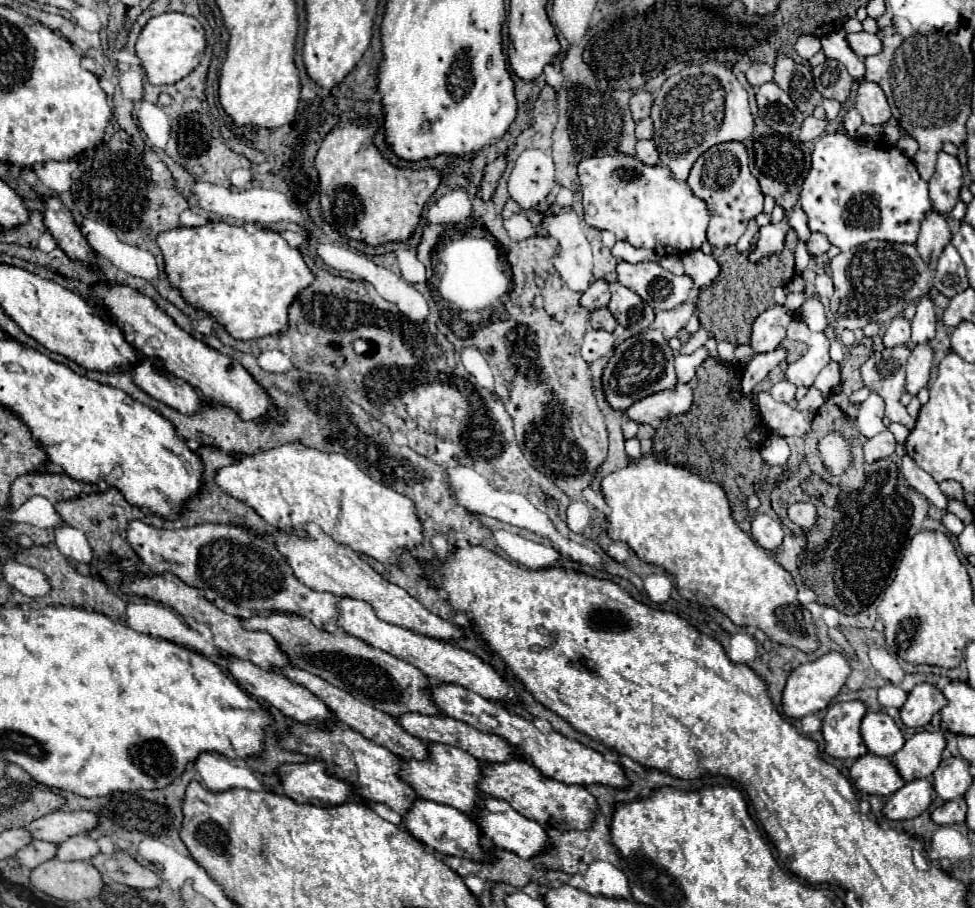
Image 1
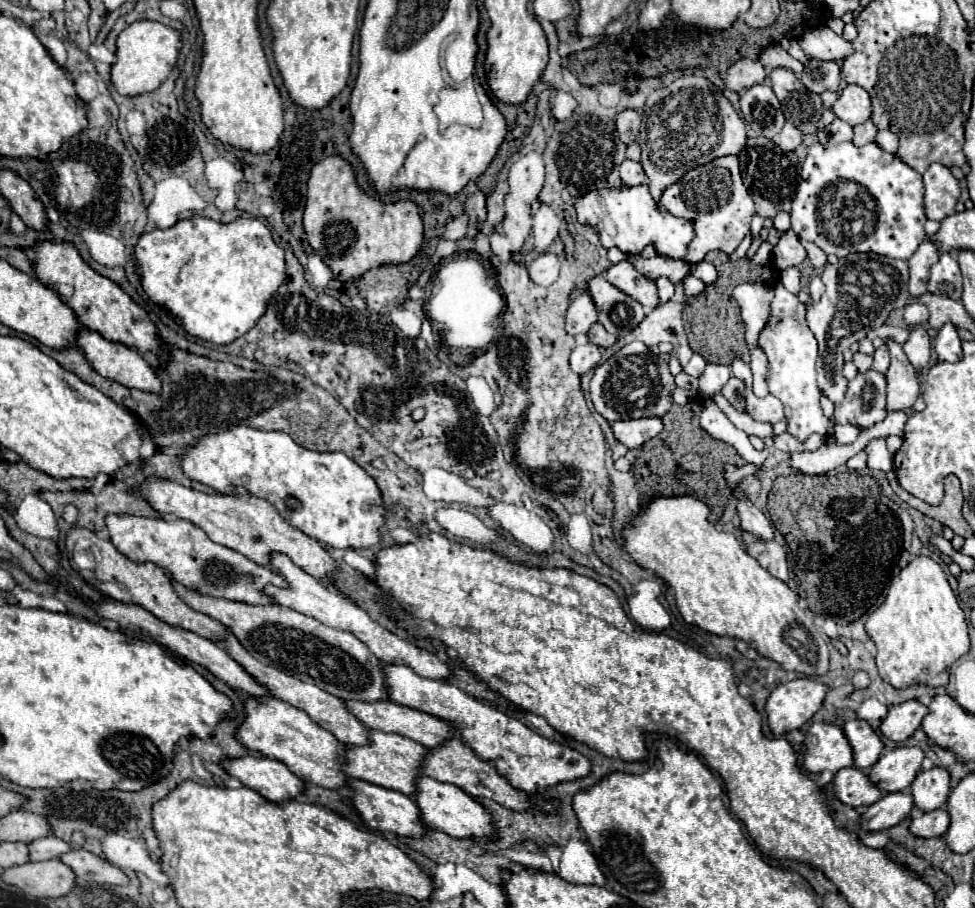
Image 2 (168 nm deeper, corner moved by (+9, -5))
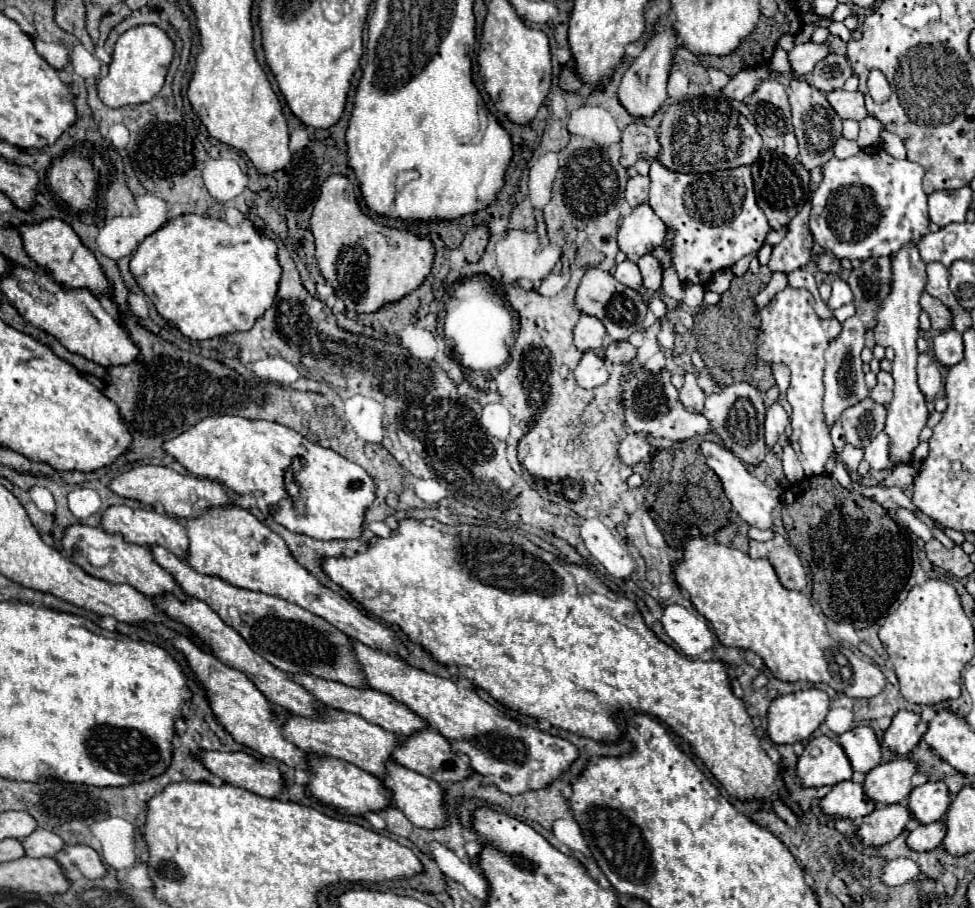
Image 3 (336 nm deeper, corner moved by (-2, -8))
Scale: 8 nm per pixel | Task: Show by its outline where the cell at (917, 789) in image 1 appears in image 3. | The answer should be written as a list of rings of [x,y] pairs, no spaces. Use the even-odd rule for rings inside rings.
[[[905,804],[875,806],[875,812],[863,818],[857,834],[861,834],[867,846],[883,846],[899,836],[909,820],[911,812]]]

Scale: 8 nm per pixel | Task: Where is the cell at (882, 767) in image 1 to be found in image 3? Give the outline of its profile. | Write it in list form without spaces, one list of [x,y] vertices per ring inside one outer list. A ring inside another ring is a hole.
[[[845,780],[833,786],[833,790],[821,800],[821,808],[837,818],[865,818],[875,810],[875,802],[865,794],[863,784]]]

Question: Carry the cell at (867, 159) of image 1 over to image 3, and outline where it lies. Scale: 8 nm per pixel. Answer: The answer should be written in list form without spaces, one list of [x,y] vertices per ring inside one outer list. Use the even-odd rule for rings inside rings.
[[[865,148],[859,154],[839,160],[831,158],[823,166],[823,180],[813,190],[811,196],[811,218],[809,228],[813,240],[837,258],[847,260],[867,260],[879,256],[893,256],[905,244],[919,244],[919,240],[929,234],[927,216],[927,194],[923,192],[925,170],[909,160],[897,160],[889,156],[883,148]]]

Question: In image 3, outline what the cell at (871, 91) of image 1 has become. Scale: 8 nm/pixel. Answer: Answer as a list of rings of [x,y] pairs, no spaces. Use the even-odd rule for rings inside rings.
[[[835,90],[827,94],[829,104],[833,106],[833,110],[843,118],[843,120],[863,120],[867,118],[867,108],[865,108],[865,100],[863,94],[857,92],[845,92],[845,90]]]

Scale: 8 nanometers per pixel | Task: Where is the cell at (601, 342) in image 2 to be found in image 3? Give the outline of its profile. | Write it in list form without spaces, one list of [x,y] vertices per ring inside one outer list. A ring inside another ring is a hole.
[[[609,342],[605,346],[605,358],[613,364],[629,364],[635,358],[635,346],[631,342]]]

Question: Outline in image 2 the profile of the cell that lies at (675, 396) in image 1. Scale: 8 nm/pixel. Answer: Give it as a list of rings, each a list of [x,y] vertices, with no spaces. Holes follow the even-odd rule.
[[[630,419],[616,421],[612,425],[614,437],[618,443],[626,445],[630,451],[636,451],[640,445],[650,441],[662,431],[662,419]]]

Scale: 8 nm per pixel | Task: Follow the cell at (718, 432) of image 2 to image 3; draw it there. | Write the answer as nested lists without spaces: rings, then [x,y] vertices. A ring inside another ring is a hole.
[[[645,368],[631,370],[623,374],[621,380],[621,412],[625,416],[627,426],[633,432],[649,434],[653,438],[665,438],[671,442],[691,438],[695,434],[711,432],[711,422],[701,414],[689,414],[679,400],[677,388],[671,384],[671,372],[649,372]]]

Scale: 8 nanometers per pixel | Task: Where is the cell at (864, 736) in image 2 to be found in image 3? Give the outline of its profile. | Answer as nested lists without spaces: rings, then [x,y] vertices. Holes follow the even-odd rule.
[[[855,726],[853,730],[839,736],[839,744],[851,760],[855,772],[869,774],[881,764],[881,744],[871,726]]]

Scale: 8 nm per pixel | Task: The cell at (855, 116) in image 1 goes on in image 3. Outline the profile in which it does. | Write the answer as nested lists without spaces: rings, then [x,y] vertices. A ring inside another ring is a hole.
[[[841,136],[841,138],[835,142],[833,150],[835,150],[835,158],[851,158],[851,156],[855,156],[861,148],[859,148],[859,144],[857,144],[855,140],[847,140],[847,138]]]

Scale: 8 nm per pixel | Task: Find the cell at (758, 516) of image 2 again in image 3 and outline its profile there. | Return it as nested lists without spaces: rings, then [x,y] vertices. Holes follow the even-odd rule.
[[[703,442],[701,452],[705,454],[709,468],[721,478],[723,490],[725,490],[727,498],[731,500],[733,508],[739,512],[739,516],[755,528],[771,530],[773,528],[773,508],[781,502],[781,488],[767,488],[761,480],[757,480],[753,474],[747,472],[743,462],[735,454],[717,446],[715,442]]]

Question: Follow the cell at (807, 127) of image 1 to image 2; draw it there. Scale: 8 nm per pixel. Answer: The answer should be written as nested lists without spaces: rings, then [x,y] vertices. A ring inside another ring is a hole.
[[[786,123],[774,141],[782,151],[794,151],[804,141],[804,133],[798,131],[794,125]]]

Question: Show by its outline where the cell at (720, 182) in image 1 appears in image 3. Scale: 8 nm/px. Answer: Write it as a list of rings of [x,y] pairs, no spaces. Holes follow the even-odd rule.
[[[653,160],[649,178],[651,208],[667,226],[675,226],[673,264],[685,286],[709,282],[713,272],[731,268],[739,258],[755,254],[763,246],[771,226],[757,206],[749,166],[711,174],[677,174]]]

